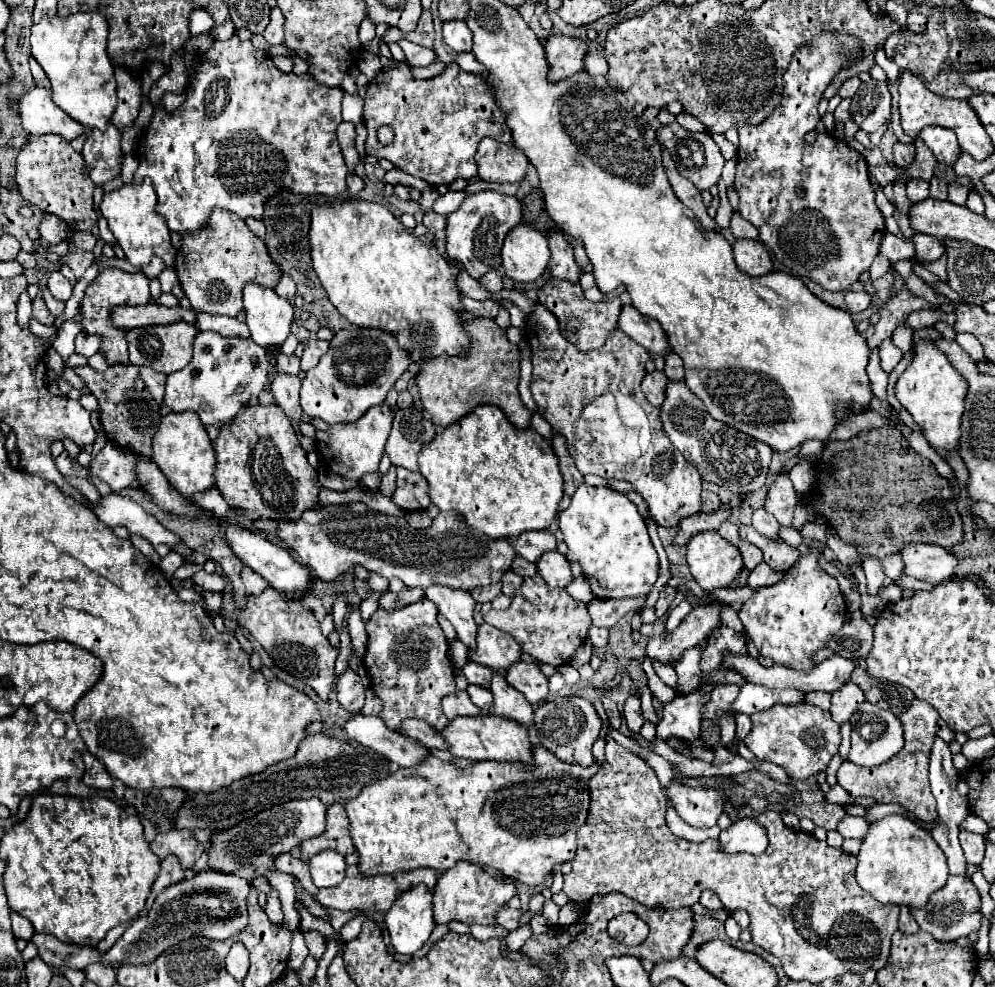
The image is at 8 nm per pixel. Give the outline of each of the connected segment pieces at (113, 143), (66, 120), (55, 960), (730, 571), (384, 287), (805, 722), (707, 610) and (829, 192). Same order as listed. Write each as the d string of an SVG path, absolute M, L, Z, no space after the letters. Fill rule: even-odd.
M110 124L104 132L90 130L82 156L88 164L88 172L94 184L104 184L120 176L122 168L120 130L114 124Z
M32 88L28 94L24 94L18 102L22 126L28 130L30 136L42 136L42 134L58 134L66 142L72 142L74 138L88 132L86 126L72 120L64 110L60 110L52 98L48 88Z
M34 934L32 942L38 946L40 958L56 970L62 970L62 968L84 970L88 964L100 962L102 958L102 952L98 952L96 948L70 946L66 942L58 942L58 938L50 934Z
M700 532L688 542L688 566L694 580L708 592L728 588L744 570L740 550L718 532Z
M342 202L342 204L316 204L312 210L312 228L310 228L310 248L312 248L312 262L314 262L314 270L324 286L324 290L328 292L330 302L338 308L340 314L344 314L344 318L348 318L352 324L356 324L358 328L378 328L384 330L388 334L394 334L398 340L398 346L402 350L406 350L410 354L412 362L428 362L440 354L448 354L448 356L466 356L468 354L468 346L470 346L470 334L464 330L464 318L460 316L460 312L464 310L462 304L462 294L460 288L456 284L456 276L458 276L458 268L454 268L444 256L438 254L436 246L432 242L422 242L420 238L416 238L412 234L412 230L404 228L402 222L390 214L390 210L382 204L376 202Z
M806 702L786 706L774 704L768 710L752 714L752 730L744 738L744 744L754 752L758 760L768 760L786 770L794 780L806 780L816 776L828 766L832 756L840 746L840 726L830 718L830 712L824 712Z
M708 604L690 610L690 614L680 622L680 626L672 632L656 634L646 644L646 656L654 662L660 660L662 664L674 666L682 654L700 644L706 634L720 626L720 606Z
M822 30L810 44L800 46L800 48L794 52L792 62L790 62L790 66L788 66L788 70L786 70L786 74L784 74L784 92L782 92L782 102L778 104L778 108L776 108L764 122L760 122L758 126L744 126L744 128L738 130L740 146L738 146L738 166L736 166L734 188L736 188L738 196L740 196L740 214L742 214L742 218L748 220L748 222L752 222L752 224L758 228L760 240L774 252L776 260L780 260L780 262L788 268L790 274L794 274L794 276L798 276L798 278L810 278L810 280L814 280L816 284L820 284L822 288L832 290L832 292L846 290L850 284L854 284L854 282L858 280L858 276L860 276L862 272L868 272L868 270L870 270L875 256L879 253L883 233L886 232L885 219L882 212L880 212L876 206L875 191L874 188L872 188L872 184L870 184L868 164L866 164L864 156L862 156L860 152L856 152L854 148L850 148L844 140L838 140L838 138L834 138L834 136L830 136L830 134L826 134L826 132L820 132L814 142L806 142L806 134L808 134L808 132L814 132L814 130L816 130L816 124L818 124L818 121L821 119L817 109L820 100L822 100L824 88L834 80L834 76L842 70L842 66L846 66L846 62L850 64L854 58L860 56L860 54L858 54L858 52L862 52L860 46L862 46L862 44L860 44L856 38L848 36L848 34L834 32L834 30ZM798 186L804 186L804 190L806 190L806 194L804 194L802 198L796 194L796 188L798 188Z

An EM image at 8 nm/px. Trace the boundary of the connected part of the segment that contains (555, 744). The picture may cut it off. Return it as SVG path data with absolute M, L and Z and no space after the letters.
M560 698L554 702L546 702L534 712L534 728L538 744L556 754L560 760L580 766L590 766L594 762L592 744L600 734L602 720L596 714L594 706L584 698Z

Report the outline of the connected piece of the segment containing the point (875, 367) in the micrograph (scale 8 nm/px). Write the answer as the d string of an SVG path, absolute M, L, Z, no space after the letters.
M874 348L870 352L870 360L868 360L868 378L870 378L870 390L874 392L874 396L886 400L886 384L888 384L888 374L880 368L880 354L878 348Z

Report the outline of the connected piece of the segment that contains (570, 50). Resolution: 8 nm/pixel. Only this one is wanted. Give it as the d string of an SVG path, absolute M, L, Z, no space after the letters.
M550 36L544 44L546 56L550 62L550 80L558 82L568 78L570 74L584 68L584 56L588 52L588 44L580 38L570 36Z

